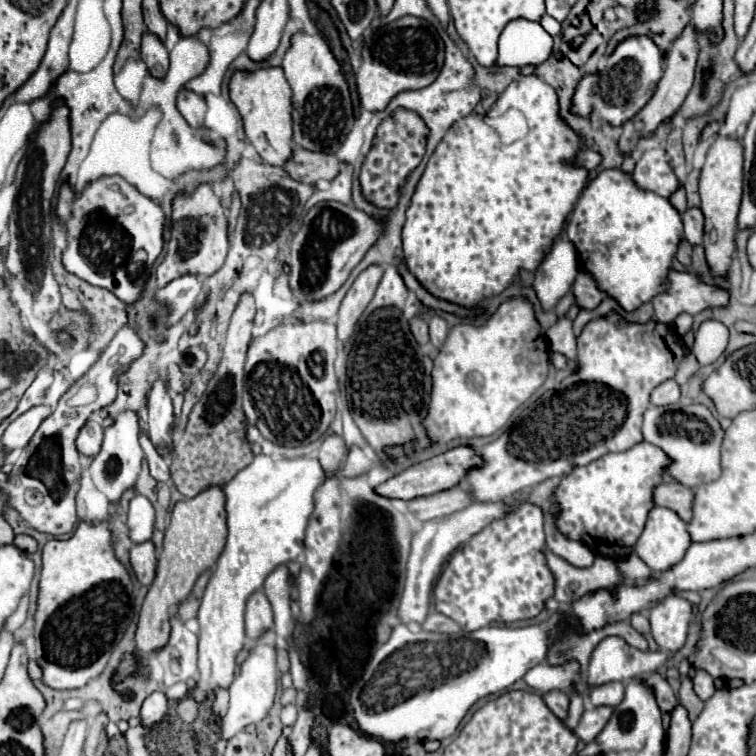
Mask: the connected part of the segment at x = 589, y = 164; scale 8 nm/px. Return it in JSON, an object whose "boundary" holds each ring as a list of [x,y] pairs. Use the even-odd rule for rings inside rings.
{"boundary":[[[582,149],[582,151],[576,155],[574,165],[576,165],[576,167],[584,167],[586,171],[590,171],[590,169],[594,169],[594,167],[600,163],[600,159],[602,159],[602,157],[600,157],[596,151]]]}

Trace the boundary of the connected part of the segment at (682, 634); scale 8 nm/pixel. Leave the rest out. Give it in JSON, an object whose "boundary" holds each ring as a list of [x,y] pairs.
{"boundary":[[[668,595],[650,609],[654,641],[666,651],[678,651],[686,641],[690,619],[692,603],[680,595]]]}

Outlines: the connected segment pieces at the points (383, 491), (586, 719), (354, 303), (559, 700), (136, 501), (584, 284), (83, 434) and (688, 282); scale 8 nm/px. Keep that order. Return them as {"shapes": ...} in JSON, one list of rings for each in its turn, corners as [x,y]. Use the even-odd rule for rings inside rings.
{"shapes":[[[[454,447],[454,449],[448,449],[444,453],[438,453],[438,455],[430,457],[426,461],[418,461],[418,463],[406,467],[398,475],[394,475],[388,481],[374,487],[374,493],[382,495],[382,497],[388,497],[388,499],[416,499],[416,497],[432,495],[432,493],[438,493],[438,491],[444,491],[444,489],[450,489],[450,487],[458,485],[464,479],[464,475],[472,467],[478,467],[478,465],[482,465],[482,459],[476,455],[474,449]]],[[[594,707],[594,709],[588,709],[588,711],[584,711],[584,715],[582,715],[578,727],[574,729],[574,733],[582,741],[590,743],[604,729],[604,725],[608,723],[610,715],[612,715],[612,707]]],[[[370,265],[356,277],[352,287],[348,289],[338,313],[338,337],[342,341],[346,341],[352,335],[358,317],[364,313],[366,305],[372,301],[374,291],[382,279],[382,273],[384,271],[380,265]]],[[[550,691],[550,693],[544,693],[542,695],[544,703],[550,707],[550,711],[560,717],[560,719],[566,719],[568,717],[568,705],[570,705],[570,699],[566,693],[562,691]]],[[[134,495],[128,509],[128,521],[130,539],[134,543],[144,543],[152,537],[154,531],[154,507],[144,495]]],[[[580,271],[574,285],[572,285],[572,293],[576,297],[576,305],[580,305],[582,309],[596,309],[602,299],[606,299],[608,295],[598,287],[598,283],[594,283],[594,277],[588,271]]],[[[90,419],[90,421],[86,423],[86,427],[82,427],[82,431],[80,431],[80,435],[78,435],[78,441],[76,441],[78,451],[80,451],[82,455],[88,455],[88,457],[98,455],[100,445],[102,445],[102,435],[104,435],[102,425],[96,423],[94,419]]],[[[668,271],[668,289],[652,299],[654,317],[662,323],[674,323],[680,313],[702,313],[704,309],[728,307],[730,291],[702,281],[694,271]]]]}

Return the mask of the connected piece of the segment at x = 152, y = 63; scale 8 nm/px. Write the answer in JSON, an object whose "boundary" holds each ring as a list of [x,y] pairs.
{"boundary":[[[146,31],[142,35],[142,59],[150,71],[150,75],[162,79],[168,71],[168,51],[164,43],[158,39],[158,35]]]}

